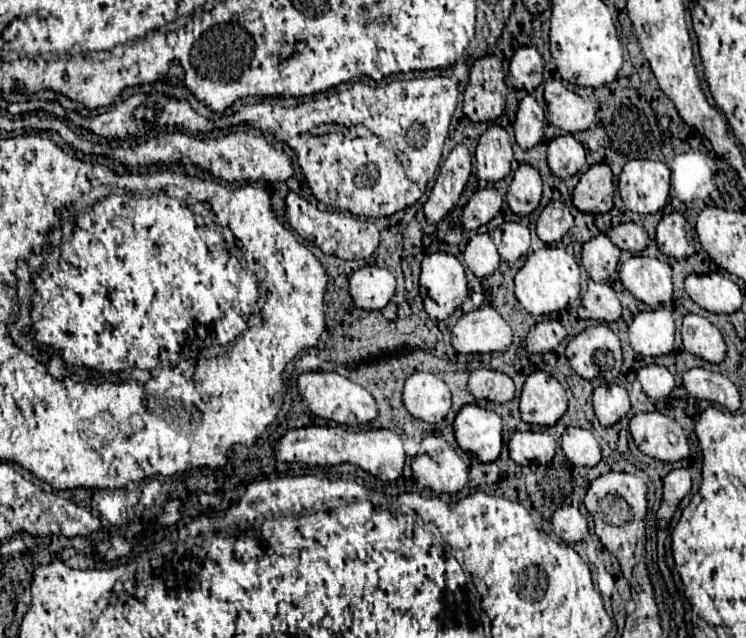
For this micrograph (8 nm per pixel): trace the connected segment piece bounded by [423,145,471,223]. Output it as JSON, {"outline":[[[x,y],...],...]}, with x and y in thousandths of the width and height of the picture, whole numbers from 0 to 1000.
{"outline":[[[613,227],[594,255],[583,293],[567,321],[572,350],[591,350],[615,315],[631,274],[631,243],[623,227]]]}

